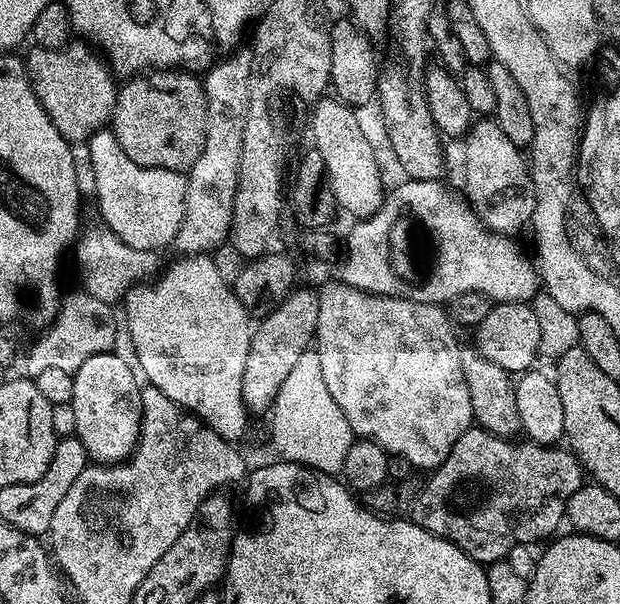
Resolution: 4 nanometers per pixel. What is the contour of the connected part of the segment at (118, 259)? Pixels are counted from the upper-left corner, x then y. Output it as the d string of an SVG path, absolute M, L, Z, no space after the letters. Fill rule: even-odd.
M97 225L87 234L85 231L76 242L78 266L82 269L81 285L98 300L111 304L121 303L135 286L145 283L151 277L149 274L157 268L159 255L153 250L132 248L120 241L105 225Z

